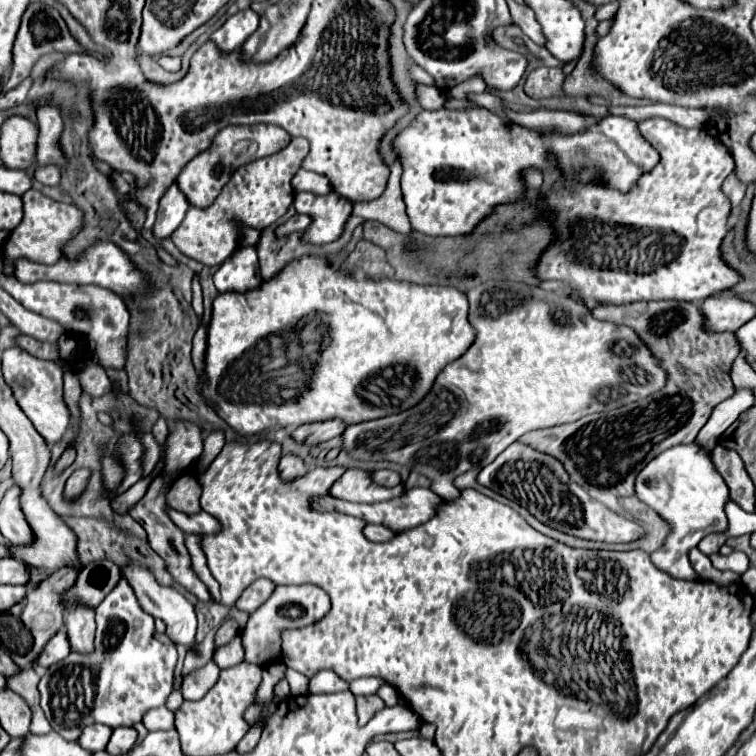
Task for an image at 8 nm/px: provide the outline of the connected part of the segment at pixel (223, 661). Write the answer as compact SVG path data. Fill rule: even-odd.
M237 633L237 637L233 641L229 641L227 645L223 645L221 649L215 651L213 659L219 663L221 669L225 667L235 667L243 661L243 649L241 649L241 635Z

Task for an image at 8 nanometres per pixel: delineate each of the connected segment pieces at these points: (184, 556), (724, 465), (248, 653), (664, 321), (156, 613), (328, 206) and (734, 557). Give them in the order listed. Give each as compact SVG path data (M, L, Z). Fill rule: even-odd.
M149 487L147 493L143 495L143 499L130 509L129 515L147 531L151 549L165 561L167 571L171 573L173 581L177 581L177 583L183 585L187 591L191 591L199 601L209 601L211 595L209 595L207 587L203 585L203 581L201 581L201 579L193 573L193 569L191 569L191 559L189 559L189 553L187 553L185 545L183 545L185 533L181 533L181 529L177 529L177 525L173 525L173 521L169 519L167 503L165 503L165 487Z
M718 444L711 453L711 461L715 469L725 477L725 483L729 485L729 495L733 497L733 501L737 501L743 511L753 513L755 511L753 483L743 467L739 453Z
M295 585L295 587L275 587L273 595L251 613L245 629L243 629L243 647L245 647L245 661L255 665L269 665L281 659L281 629L295 629L317 623L329 611L329 595L317 585Z
M637 301L637 303L629 303L629 305L599 305L593 309L593 317L597 317L599 321L611 321L617 325L631 327L641 337L641 341L645 341L645 345L649 345L649 351L659 361L659 365L665 369L665 373L667 373L665 387L661 391L657 391L637 403L629 403L621 409L593 413L579 421L557 425L557 427L537 429L537 431L527 433L519 441L525 441L527 445L535 447L537 451L557 457L563 463L565 471L569 473L571 481L575 481L577 485L581 485L585 489L599 489L603 493L607 489L607 493L611 493L611 495L627 497L627 495L635 493L633 485L635 485L637 473L653 457L657 457L665 449L671 449L673 445L693 443L699 429L705 425L705 419L709 417L709 413L721 401L731 397L734 390L730 377L731 365L739 353L739 347L735 343L733 333L705 333L701 327L699 307L693 303L685 303L685 301Z
M137 563L123 567L121 573L123 573L123 577L131 583L133 591L135 591L135 595L137 595L137 601L139 601L139 605L141 605L141 609L143 609L145 613L153 615L155 619L159 617L159 619L165 621L165 625L167 625L167 637L169 637L173 643L177 643L177 645L181 643L181 645L185 645L191 653L199 655L199 651L197 651L197 641L195 641L197 615L195 615L193 605L191 605L191 603L189 603L189 601L187 601L177 589L173 589L173 587L165 587L165 585L159 585L159 583L155 581L153 573L151 573L149 569L137 565Z
M335 191L325 197L313 193L297 193L293 205L297 213L311 217L311 225L303 235L303 241L309 245L327 245L337 241L343 235L353 211L353 205L339 197Z
M733 551L731 555L711 555L711 561L713 561L713 567L719 569L719 571L733 571L737 573L739 577L747 571L749 567L749 561L747 561L747 555L741 553L741 551Z

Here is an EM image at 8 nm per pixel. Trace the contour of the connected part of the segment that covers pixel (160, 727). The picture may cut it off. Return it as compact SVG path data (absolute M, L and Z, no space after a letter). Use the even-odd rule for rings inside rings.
M157 707L157 709L149 709L143 717L143 725L149 731L165 731L165 729L175 729L173 725L173 717L175 713L165 709L165 707Z

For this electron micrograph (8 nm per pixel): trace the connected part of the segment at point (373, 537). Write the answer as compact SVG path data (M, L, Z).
M367 525L365 529L363 529L363 535L369 539L369 541L389 541L395 533L393 531L389 531L389 529L385 529L383 525Z

